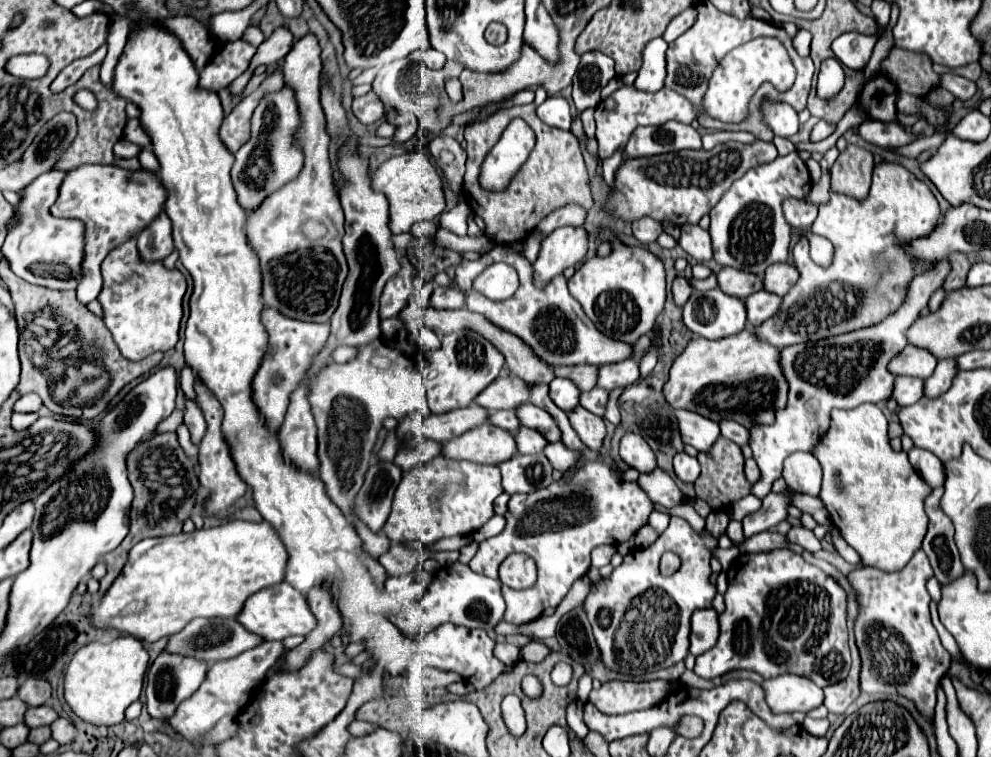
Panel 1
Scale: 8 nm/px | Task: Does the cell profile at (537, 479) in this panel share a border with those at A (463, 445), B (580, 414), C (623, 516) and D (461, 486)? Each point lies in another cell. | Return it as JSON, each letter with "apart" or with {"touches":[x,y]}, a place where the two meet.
{"A":{"touches":[506,459]},"B":"apart","C":{"touches":[533,490]},"D":{"touches":[501,478]}}

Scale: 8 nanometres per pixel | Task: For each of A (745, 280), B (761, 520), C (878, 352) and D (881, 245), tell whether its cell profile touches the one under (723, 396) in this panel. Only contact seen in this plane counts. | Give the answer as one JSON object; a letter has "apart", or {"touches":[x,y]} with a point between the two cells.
{"A":"apart","B":"apart","C":{"touches":[786,395]},"D":{"touches":[764,341]}}

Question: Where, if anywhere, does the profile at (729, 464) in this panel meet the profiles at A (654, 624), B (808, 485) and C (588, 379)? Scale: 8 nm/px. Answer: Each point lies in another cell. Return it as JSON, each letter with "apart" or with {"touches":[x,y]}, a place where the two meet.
{"A":"apart","B":"apart","C":"apart"}

